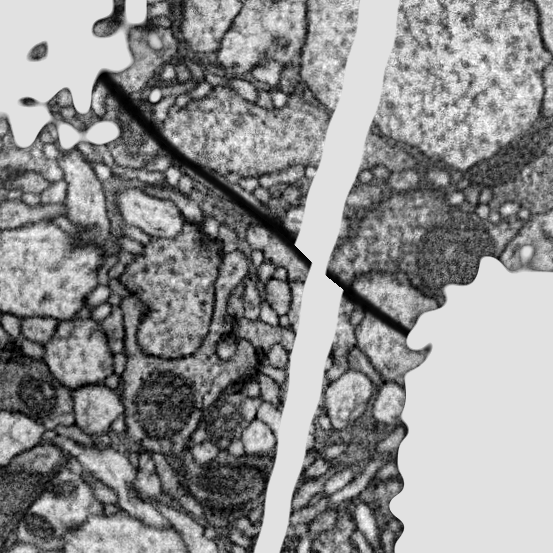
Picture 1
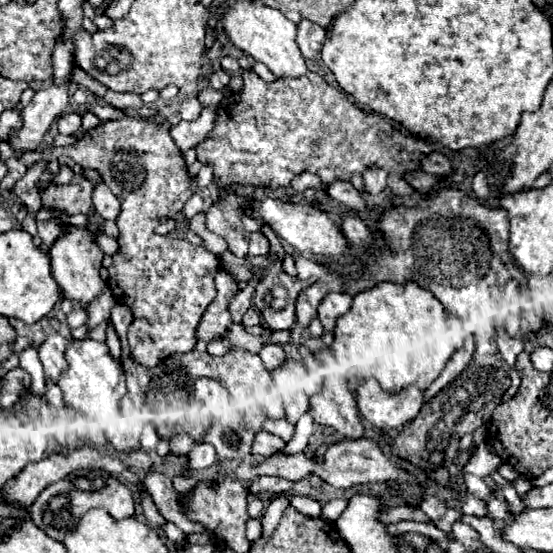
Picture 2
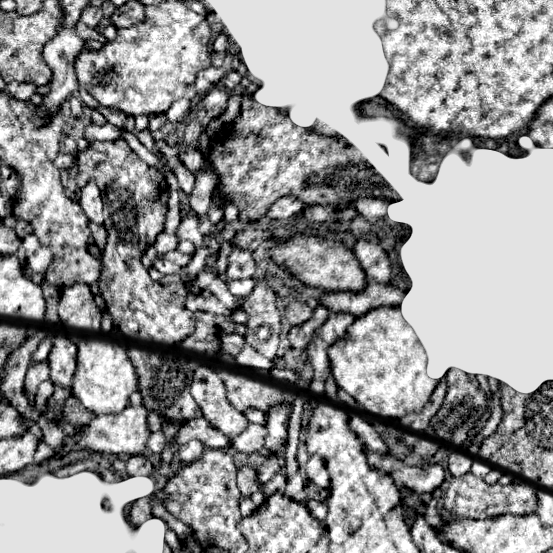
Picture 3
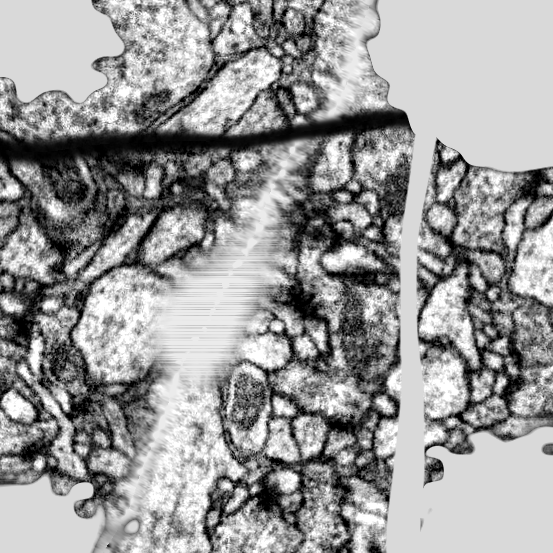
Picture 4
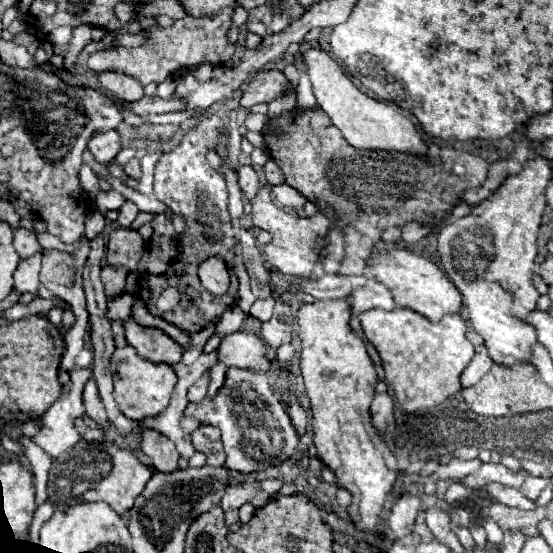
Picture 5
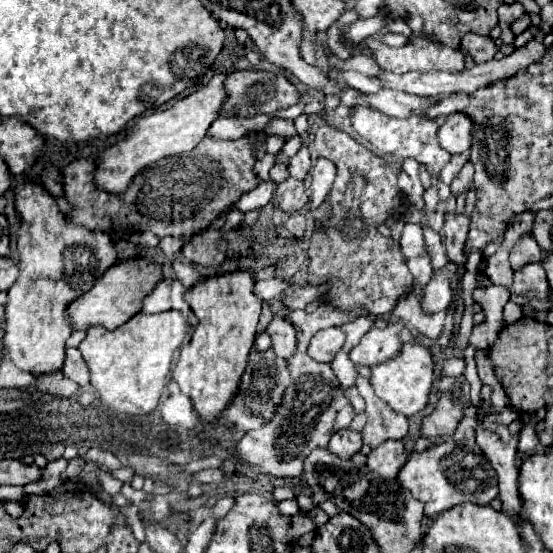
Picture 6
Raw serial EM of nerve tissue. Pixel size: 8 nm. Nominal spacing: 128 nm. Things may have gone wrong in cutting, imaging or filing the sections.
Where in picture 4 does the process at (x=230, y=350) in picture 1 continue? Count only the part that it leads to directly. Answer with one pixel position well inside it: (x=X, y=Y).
(x=316, y=330)

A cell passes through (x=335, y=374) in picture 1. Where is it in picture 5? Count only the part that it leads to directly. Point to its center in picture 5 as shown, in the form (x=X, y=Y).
(x=296, y=243)

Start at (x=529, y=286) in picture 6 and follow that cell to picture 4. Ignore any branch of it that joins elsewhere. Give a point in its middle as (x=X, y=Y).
(x=514, y=218)

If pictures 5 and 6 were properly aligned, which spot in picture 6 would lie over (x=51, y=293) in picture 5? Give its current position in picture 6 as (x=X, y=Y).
(x=501, y=293)

